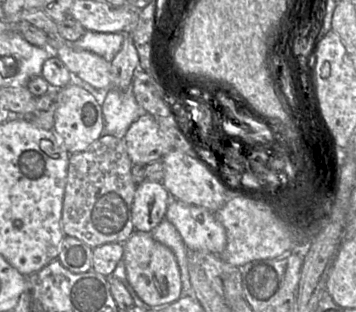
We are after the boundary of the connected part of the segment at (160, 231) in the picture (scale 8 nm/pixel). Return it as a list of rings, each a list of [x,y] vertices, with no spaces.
[[[163,219],[150,233],[154,240],[170,248],[176,257],[181,275],[181,296],[192,295],[188,269],[188,248],[175,226],[168,220]]]

